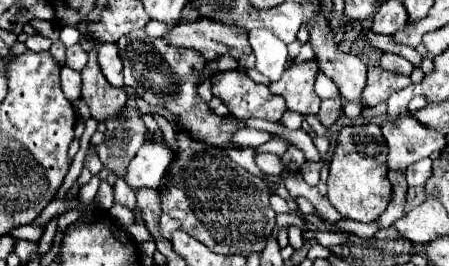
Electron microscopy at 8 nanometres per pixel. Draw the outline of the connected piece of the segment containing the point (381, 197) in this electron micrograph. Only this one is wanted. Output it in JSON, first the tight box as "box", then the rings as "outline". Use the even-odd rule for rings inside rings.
{"box":[328,123,392,223],"outline":[[[376,123],[342,127],[336,139],[336,149],[330,163],[328,199],[346,219],[370,223],[376,221],[388,207],[392,183],[388,181],[388,147]],[[344,129],[344,131],[342,131]]]}

